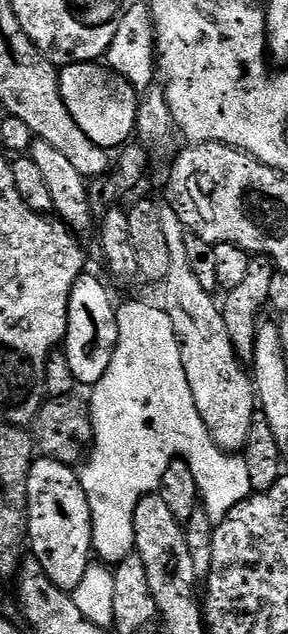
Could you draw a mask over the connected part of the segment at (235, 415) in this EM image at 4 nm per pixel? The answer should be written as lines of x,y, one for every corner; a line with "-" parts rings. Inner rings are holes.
168,204
159,209
158,215
160,228
164,228
164,237
168,240
168,276
160,284
160,305
168,320
172,320
178,337
184,376
188,376
196,412
200,412
200,420
204,420
218,446
230,452
241,451
256,413
256,391
251,375
233,348
219,303
214,303
213,296
206,291
209,290
207,283
196,280
196,272
192,272
192,264
188,264
188,251
184,249
186,227

